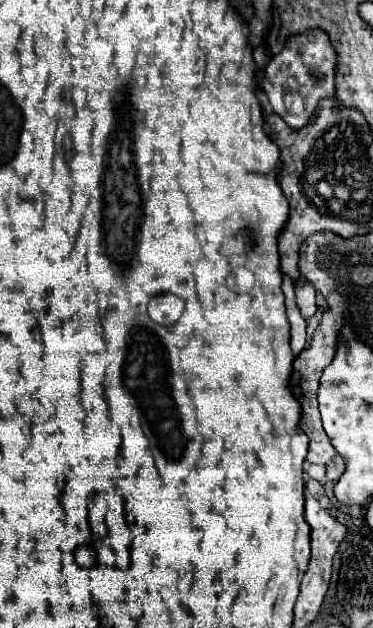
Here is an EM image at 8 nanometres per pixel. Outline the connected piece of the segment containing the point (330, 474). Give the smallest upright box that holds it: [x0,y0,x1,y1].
[327,456,345,482]

